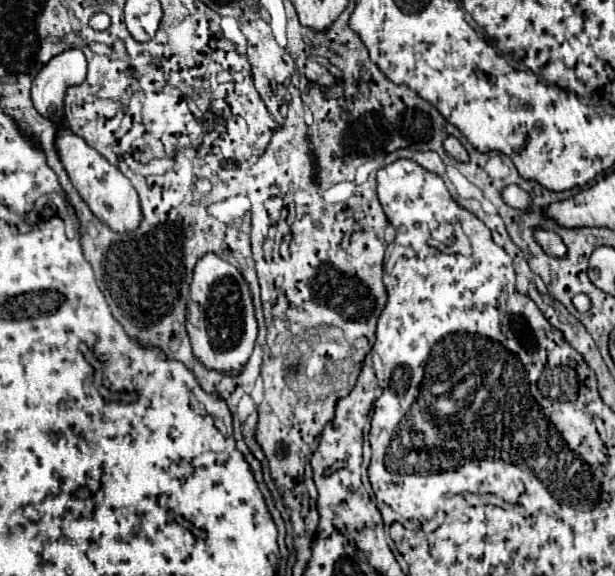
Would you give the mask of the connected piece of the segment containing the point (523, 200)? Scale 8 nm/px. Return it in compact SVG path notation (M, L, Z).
M515 184L505 186L501 196L503 196L505 204L511 206L511 208L521 208L521 210L529 208L529 194L525 190L521 190L519 186L515 186Z

